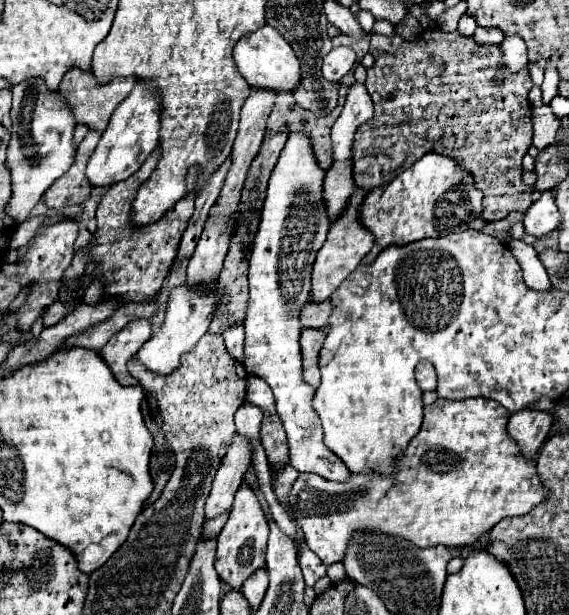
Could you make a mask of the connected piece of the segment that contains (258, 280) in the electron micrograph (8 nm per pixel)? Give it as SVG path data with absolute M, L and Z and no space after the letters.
M302 131L290 133L268 181L258 237L248 259L250 305L244 319L244 367L248 375L262 377L274 391L276 411L288 437L290 465L300 473L312 471L332 481L344 481L350 471L322 441L322 425L312 409L314 389L302 381L302 357L298 349L298 333L302 331L298 309L310 301L312 263L330 229L322 197L324 177L326 171L318 165L312 139Z

